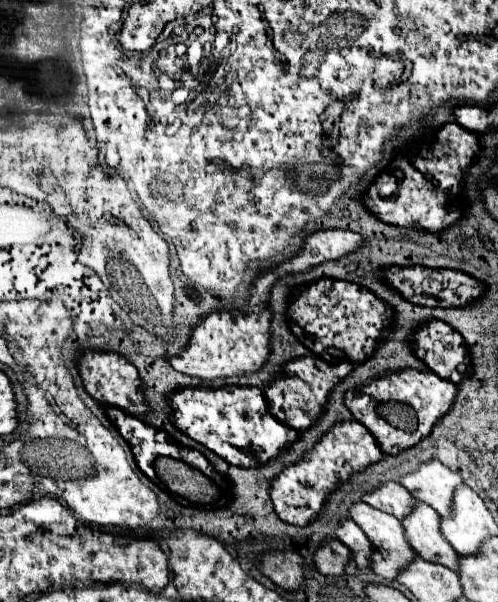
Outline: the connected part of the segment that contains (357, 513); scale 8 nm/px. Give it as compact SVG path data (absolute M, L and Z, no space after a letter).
M359 501L355 503L351 509L351 519L365 531L365 535L369 537L371 545L373 545L373 571L389 581L395 581L399 577L399 573L417 557L413 553L413 547L409 543L405 543L405 531L401 529L401 521L395 519L393 515L387 515L379 509L373 509L371 505Z

